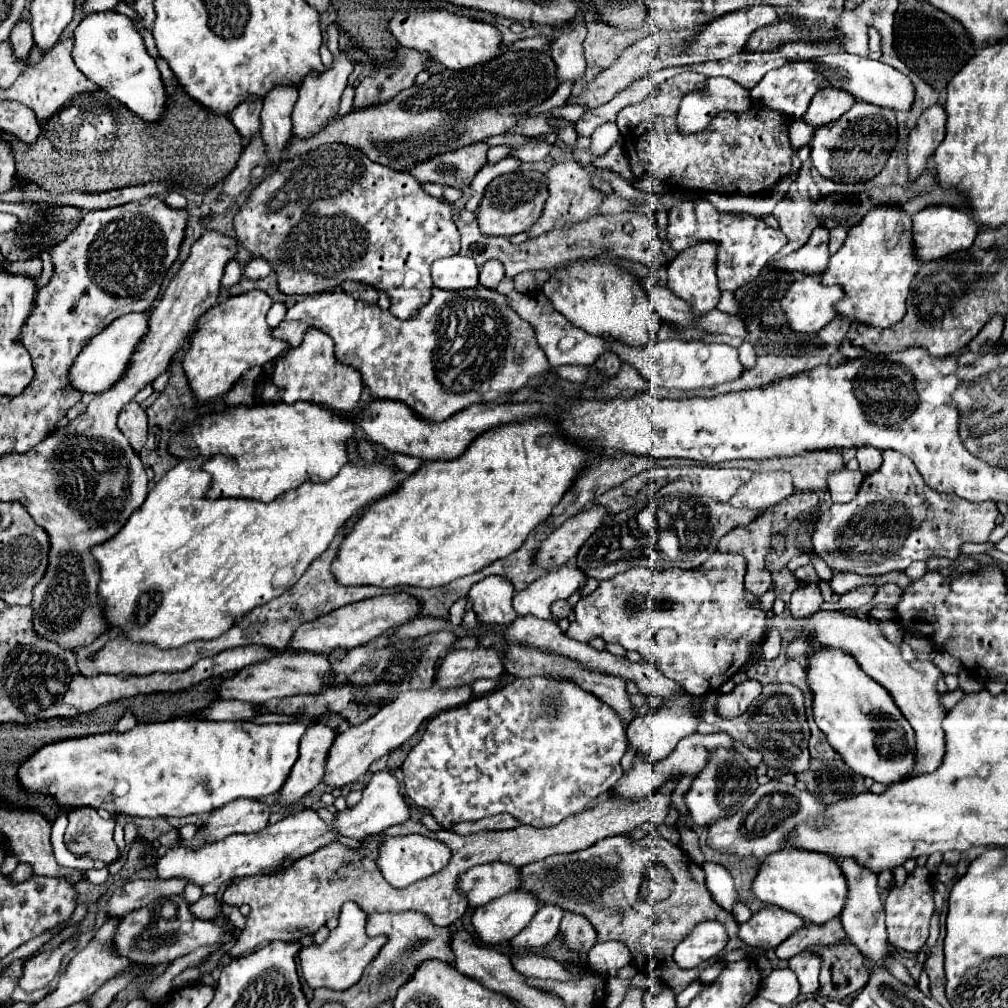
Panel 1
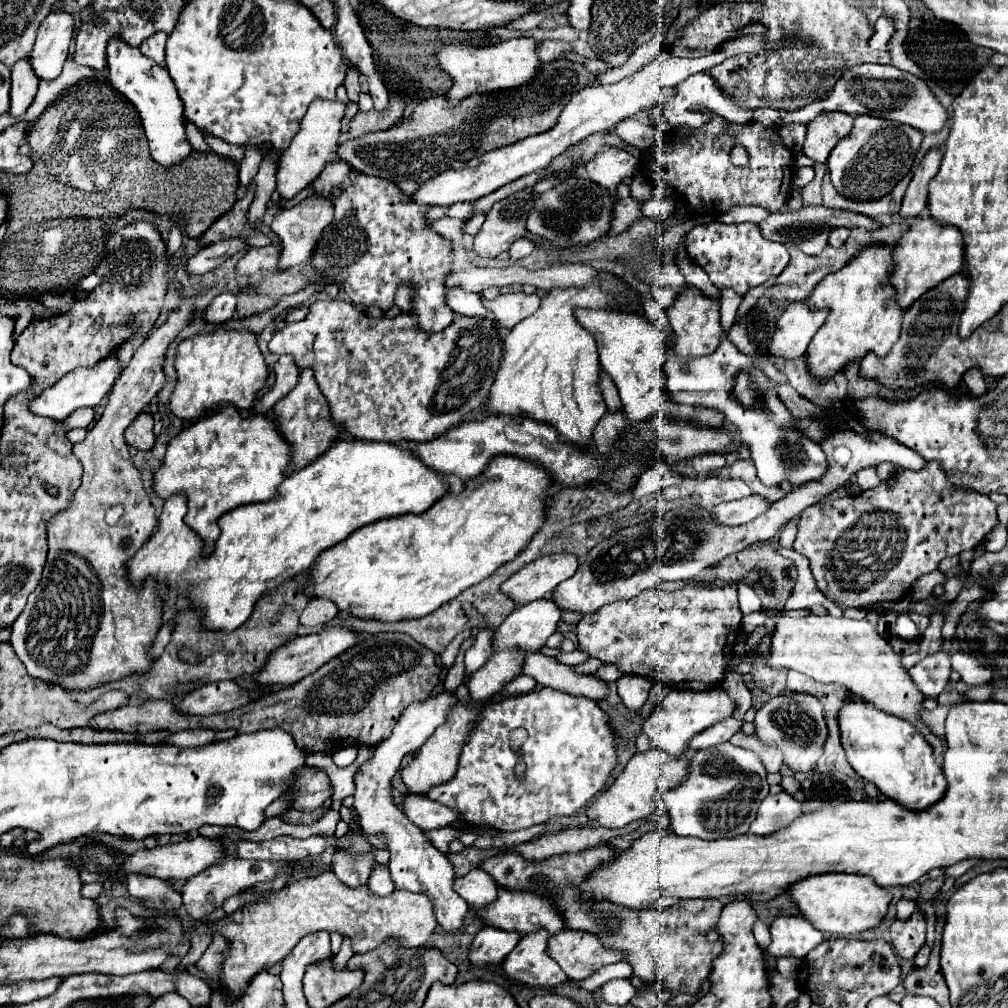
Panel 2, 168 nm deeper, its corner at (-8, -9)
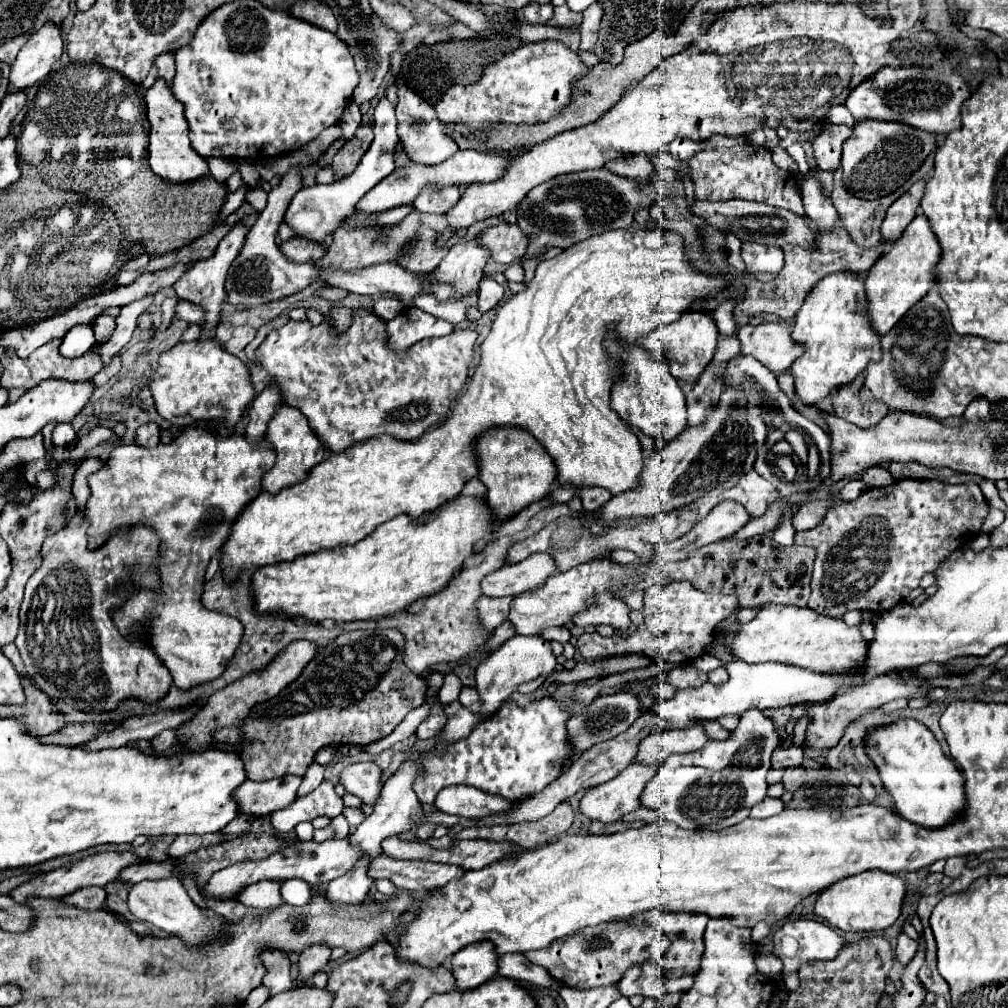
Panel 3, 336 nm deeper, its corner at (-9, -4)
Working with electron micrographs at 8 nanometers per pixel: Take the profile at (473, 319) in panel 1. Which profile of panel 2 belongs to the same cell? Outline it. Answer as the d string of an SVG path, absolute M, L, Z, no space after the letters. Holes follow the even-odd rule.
M318 300L310 306L308 310L308 316L300 322L294 322L294 324L286 324L284 330L278 330L274 332L270 344L268 344L270 352L274 354L292 354L298 368L312 368L314 374L316 374L316 382L322 390L322 394L326 396L328 404L330 404L330 410L332 410L332 418L336 422L342 422L344 430L350 432L352 436L356 438L366 438L366 440L388 440L388 442L406 442L406 440L418 440L418 442L428 442L428 440L434 440L438 436L442 436L446 430L450 430L452 426L460 424L464 420L466 414L482 408L486 402L488 402L488 392L490 392L490 386L492 386L492 380L498 372L498 362L500 362L500 352L502 352L502 332L498 330L496 322L494 320L488 320L488 318L478 318L478 316L458 316L452 320L452 324L448 328L444 328L442 332L436 332L436 334L426 334L422 330L418 330L412 322L410 316L406 314L400 314L398 318L394 320L388 320L388 318L382 318L382 320L372 320L368 318L362 310L354 308L350 302L346 300Z

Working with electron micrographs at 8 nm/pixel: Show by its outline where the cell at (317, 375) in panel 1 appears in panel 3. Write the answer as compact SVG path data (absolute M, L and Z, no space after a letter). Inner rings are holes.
M281 405L281 407L277 409L277 413L273 415L271 423L269 423L269 429L267 429L265 439L269 441L269 447L271 447L271 449L275 451L275 455L277 455L275 465L271 467L269 473L265 473L265 479L261 481L261 489L267 491L267 493L271 493L271 495L277 495L277 491L305 481L305 475L309 475L309 471L311 471L317 463L321 463L321 461L325 459L325 449L323 449L321 441L319 441L317 435L311 431L307 419L301 415L299 409Z

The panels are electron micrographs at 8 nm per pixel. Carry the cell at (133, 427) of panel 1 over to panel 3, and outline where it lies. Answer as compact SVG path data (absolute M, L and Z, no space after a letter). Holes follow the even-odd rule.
M155 423L141 425L135 431L135 445L139 445L139 447L157 447L159 445L159 427Z

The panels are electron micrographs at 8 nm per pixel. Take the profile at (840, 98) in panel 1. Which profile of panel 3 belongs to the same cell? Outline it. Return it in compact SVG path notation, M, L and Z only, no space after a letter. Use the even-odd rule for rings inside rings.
M827 125L815 139L815 161L823 171L835 171L841 163L841 145L853 131L847 125Z

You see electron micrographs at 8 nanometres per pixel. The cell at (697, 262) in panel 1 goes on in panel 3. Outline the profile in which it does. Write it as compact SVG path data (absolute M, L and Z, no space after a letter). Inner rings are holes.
M683 313L681 319L677 319L675 323L661 325L653 333L649 333L641 341L641 347L645 351L653 353L653 357L663 359L663 363L669 365L671 375L675 379L679 379L683 383L695 383L699 379L699 375L703 373L703 369L713 359L713 353L717 349L717 339L719 339L719 333L717 333L715 321L709 315L705 315L705 313Z

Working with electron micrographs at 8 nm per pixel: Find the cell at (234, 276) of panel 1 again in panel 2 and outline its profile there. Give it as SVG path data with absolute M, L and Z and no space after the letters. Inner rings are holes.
M224 292L218 298L214 298L214 302L206 308L206 320L224 322L224 320L230 320L234 312L236 312L236 294Z

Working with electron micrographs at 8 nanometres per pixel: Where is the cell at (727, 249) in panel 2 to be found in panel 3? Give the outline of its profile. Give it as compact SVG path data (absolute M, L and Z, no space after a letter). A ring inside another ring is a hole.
M743 243L741 257L747 265L747 273L753 275L757 271L771 271L779 273L783 267L783 251L773 245L757 245L757 243Z

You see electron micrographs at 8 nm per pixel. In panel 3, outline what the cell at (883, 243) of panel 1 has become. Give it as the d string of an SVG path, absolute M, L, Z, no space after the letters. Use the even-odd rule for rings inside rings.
M855 273L827 275L805 297L791 333L793 341L805 347L805 353L791 367L803 405L817 405L833 389L853 383L869 361L881 361L881 337L871 329L865 305L863 279Z

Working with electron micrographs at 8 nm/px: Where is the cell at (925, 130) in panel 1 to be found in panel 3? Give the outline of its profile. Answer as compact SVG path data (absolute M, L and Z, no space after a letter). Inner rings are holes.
M919 181L909 189L909 193L901 195L889 209L887 217L881 223L881 241L897 241L905 227L913 221L915 211L919 207L919 201L923 197L925 181Z

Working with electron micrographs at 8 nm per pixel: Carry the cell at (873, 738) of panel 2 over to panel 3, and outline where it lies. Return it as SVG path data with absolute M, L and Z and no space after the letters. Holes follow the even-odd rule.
M903 719L887 727L877 727L867 737L867 753L875 761L885 789L891 793L895 811L921 827L941 829L959 819L965 809L965 777L947 759L933 733L915 719Z

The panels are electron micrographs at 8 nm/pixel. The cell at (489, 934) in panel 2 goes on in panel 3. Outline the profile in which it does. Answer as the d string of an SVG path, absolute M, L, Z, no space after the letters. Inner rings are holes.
M487 941L483 943L473 943L453 955L453 977L455 977L455 989L459 991L469 991L497 973L497 955L493 945Z

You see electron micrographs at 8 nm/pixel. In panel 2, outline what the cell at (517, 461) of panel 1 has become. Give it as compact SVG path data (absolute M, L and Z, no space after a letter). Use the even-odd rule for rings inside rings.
M494 456L480 476L464 482L460 494L444 494L422 514L402 514L358 528L342 544L324 550L314 564L306 586L312 596L326 596L338 604L340 612L360 618L404 620L426 616L466 588L488 578L496 568L516 558L518 552L528 546L532 536L544 526L550 488L552 480L548 480L548 472L544 472L542 464L518 456Z

